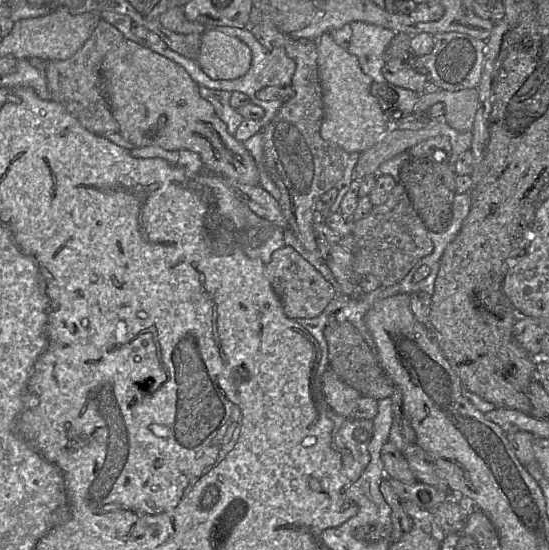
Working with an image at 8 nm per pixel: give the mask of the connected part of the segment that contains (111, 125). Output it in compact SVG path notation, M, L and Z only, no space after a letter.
M102 18L90 38L73 56L66 60L50 60L46 66L47 88L51 99L63 105L84 128L97 135L119 132L118 122L102 92L100 70L106 54L124 39L116 27Z

